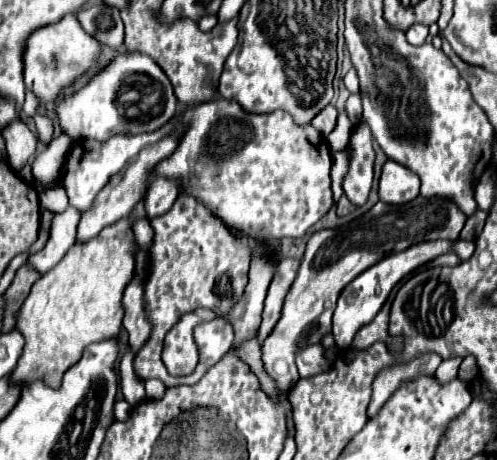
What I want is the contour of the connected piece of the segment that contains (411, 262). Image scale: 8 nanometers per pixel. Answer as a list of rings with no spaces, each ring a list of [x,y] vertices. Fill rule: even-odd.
[[[427,241],[427,243],[421,243],[421,245],[411,245],[409,249],[401,251],[401,253],[393,253],[385,259],[381,259],[377,265],[369,267],[363,275],[359,275],[357,279],[353,279],[343,291],[341,291],[341,297],[337,301],[337,309],[333,313],[333,337],[335,337],[335,345],[339,349],[349,349],[351,347],[351,341],[355,337],[355,333],[367,325],[377,313],[379,309],[383,307],[385,299],[389,297],[391,289],[405,277],[409,275],[411,271],[415,271],[417,267],[423,267],[425,263],[433,261],[435,257],[439,257],[443,253],[443,243],[441,241]]]

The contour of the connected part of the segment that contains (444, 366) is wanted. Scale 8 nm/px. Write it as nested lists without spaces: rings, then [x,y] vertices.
[[[449,357],[449,359],[445,359],[441,365],[439,365],[439,369],[437,369],[437,373],[435,373],[435,377],[443,383],[443,381],[449,381],[449,379],[453,379],[455,375],[457,375],[457,371],[459,371],[459,365],[461,365],[461,357]]]

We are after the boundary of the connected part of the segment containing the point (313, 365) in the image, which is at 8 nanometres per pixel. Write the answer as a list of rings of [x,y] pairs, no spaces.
[[[307,345],[295,355],[295,363],[301,377],[313,377],[331,369],[331,363],[323,355],[321,345]]]

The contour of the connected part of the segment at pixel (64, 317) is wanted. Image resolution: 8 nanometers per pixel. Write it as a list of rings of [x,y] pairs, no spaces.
[[[129,219],[105,227],[97,237],[75,243],[51,271],[47,271],[21,307],[17,329],[25,337],[25,349],[11,379],[45,377],[45,383],[57,385],[63,373],[75,365],[83,349],[95,341],[117,337],[121,331],[123,291],[135,271],[135,233]]]

